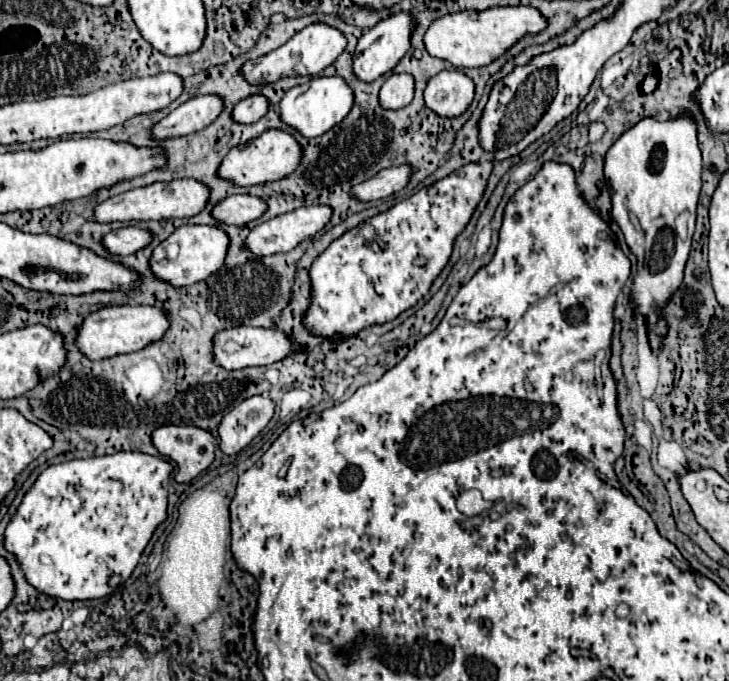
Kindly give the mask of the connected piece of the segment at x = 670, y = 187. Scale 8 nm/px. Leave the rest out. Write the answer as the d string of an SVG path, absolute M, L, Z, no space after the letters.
M681 112L677 118L669 120L659 120L655 116L639 120L621 134L605 156L605 178L613 200L611 216L623 230L631 252L637 256L633 302L639 304L637 312L643 316L655 310L655 332L659 338L667 332L661 308L681 286L683 268L691 250L701 190L701 166L697 122L689 112Z

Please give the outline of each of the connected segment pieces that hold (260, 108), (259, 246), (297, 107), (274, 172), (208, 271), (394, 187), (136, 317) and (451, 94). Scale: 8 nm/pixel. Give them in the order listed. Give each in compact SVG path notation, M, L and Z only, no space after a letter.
M253 94L253 96L249 96L249 98L241 100L241 102L237 102L231 116L233 116L233 120L239 122L239 124L253 124L253 122L257 122L261 116L265 116L267 106L269 106L269 102L267 102L265 96Z
M305 206L305 208L293 210L293 212L275 216L271 220L261 222L255 228L251 228L251 232L245 238L243 246L245 246L245 250L253 252L255 256L271 256L271 254L277 254L277 252L289 252L299 242L303 242L305 238L309 238L309 236L317 234L319 230L323 230L323 226L329 222L331 214L333 214L333 210L329 206Z
M323 76L323 78L307 80L305 84L291 88L279 102L281 120L291 128L295 128L305 138L315 138L331 130L349 114L351 106L353 106L353 92L339 76L333 76L333 78Z
M265 130L251 142L231 148L223 158L223 162L219 164L217 174L219 178L233 182L235 186L255 186L289 176L299 166L299 162L301 162L301 146L295 142L291 134L281 130Z
M181 226L167 240L163 240L149 258L149 268L155 280L169 282L175 288L191 286L215 274L225 260L229 246L227 234L217 226Z
M407 164L403 166L391 166L387 170L381 170L367 182L361 182L359 186L351 188L351 196L359 198L361 202L371 202L371 200L381 200L385 196L391 196L405 188L409 180L411 168Z
M109 306L101 308L83 320L83 326L77 334L77 348L89 360L111 358L117 354L129 354L145 348L149 342L163 338L169 328L167 312L155 306Z
M457 70L439 72L425 88L425 104L439 116L453 118L467 110L473 102L475 84Z

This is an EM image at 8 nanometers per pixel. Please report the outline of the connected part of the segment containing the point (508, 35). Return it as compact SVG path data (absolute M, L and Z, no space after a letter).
M493 6L483 12L477 10L461 10L445 14L437 18L427 28L423 42L425 50L441 60L451 62L455 68L479 68L487 66L495 58L499 58L507 48L511 48L519 38L529 32L539 32L547 26L547 20L533 6Z

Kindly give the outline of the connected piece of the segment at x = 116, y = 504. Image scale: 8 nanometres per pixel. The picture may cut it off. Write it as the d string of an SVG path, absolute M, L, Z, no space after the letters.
M115 452L115 454L105 454L105 456L91 456L91 458L85 458L85 460L67 460L67 462L61 462L61 464L49 466L39 474L35 484L27 490L27 494L23 496L15 516L9 520L5 534L3 534L3 546L7 548L7 552L15 554L27 582L45 596L71 600L71 602L73 600L93 600L93 598L109 596L113 592L113 590L109 590L109 578L113 574L117 574L125 582L131 576L131 572L137 566L147 542L151 540L155 528L167 518L167 488L165 488L165 484L171 478L171 470L173 470L173 466L167 460L155 458L155 456L149 456L149 454L139 454L139 452Z

